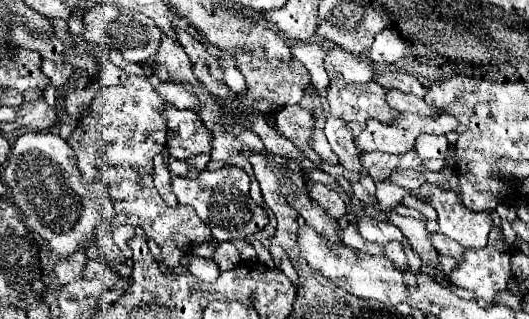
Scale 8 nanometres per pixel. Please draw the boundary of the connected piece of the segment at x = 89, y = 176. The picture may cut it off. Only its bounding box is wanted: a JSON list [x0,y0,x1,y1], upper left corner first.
[67,76,211,288]

